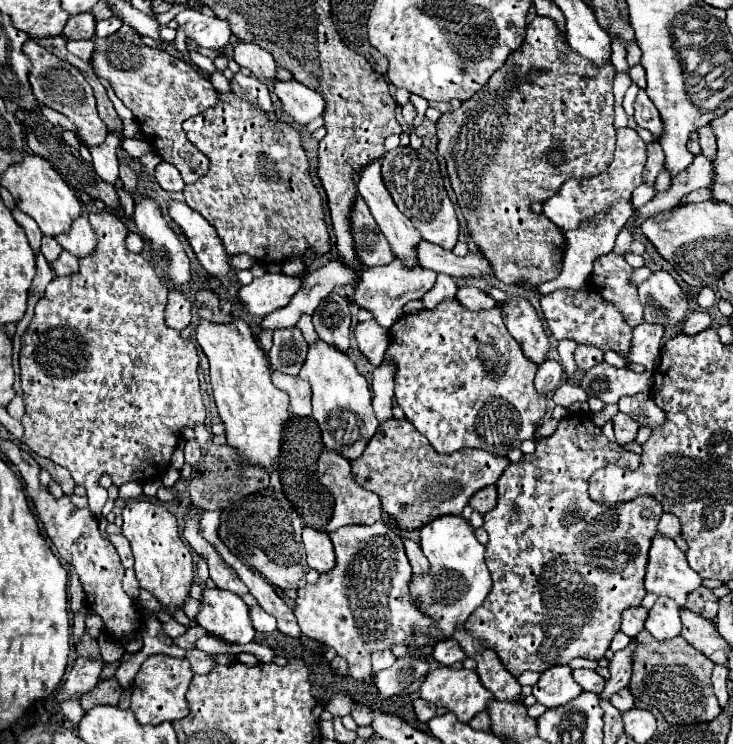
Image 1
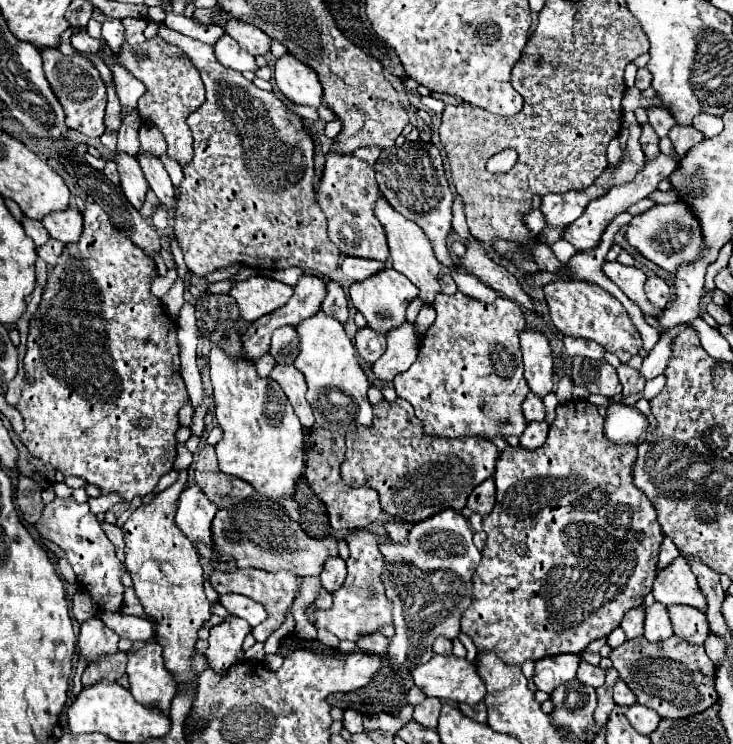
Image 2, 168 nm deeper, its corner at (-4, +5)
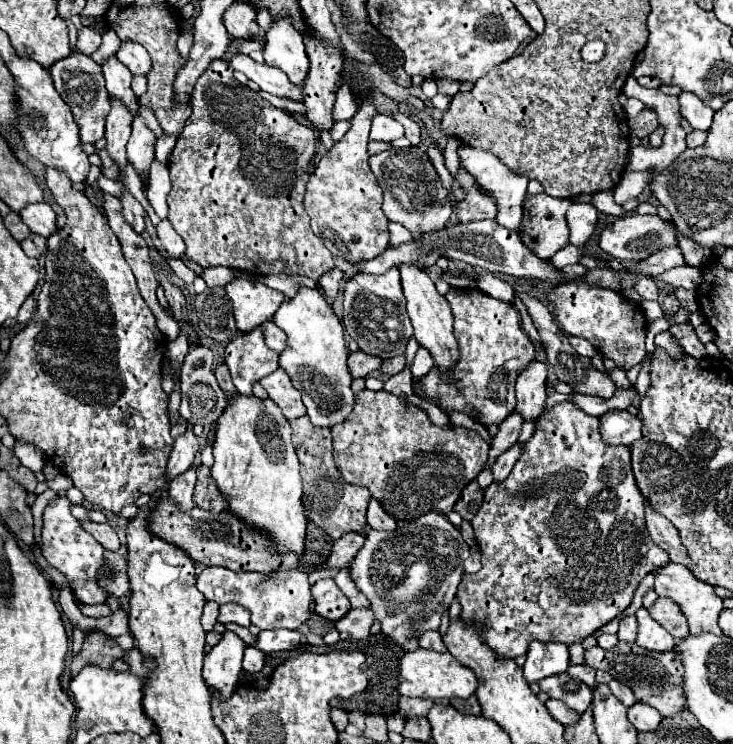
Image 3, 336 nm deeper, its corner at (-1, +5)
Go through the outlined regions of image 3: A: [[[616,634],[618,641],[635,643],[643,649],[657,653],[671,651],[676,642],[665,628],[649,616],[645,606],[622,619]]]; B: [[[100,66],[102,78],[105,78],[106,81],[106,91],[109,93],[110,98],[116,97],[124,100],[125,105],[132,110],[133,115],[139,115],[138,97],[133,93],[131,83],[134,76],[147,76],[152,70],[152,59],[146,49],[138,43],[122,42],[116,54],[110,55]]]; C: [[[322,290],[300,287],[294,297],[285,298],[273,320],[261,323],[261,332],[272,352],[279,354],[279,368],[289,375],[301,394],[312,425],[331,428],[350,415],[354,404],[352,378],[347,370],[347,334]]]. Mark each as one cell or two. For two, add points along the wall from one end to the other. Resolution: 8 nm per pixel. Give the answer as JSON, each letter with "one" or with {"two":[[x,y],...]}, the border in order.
{"A":{"two":[[634,614],[637,621],[637,634],[634,642]]},"B":{"two":[[116,54],[124,65],[133,76]]},"C":{"two":[[271,322],[274,322],[286,335],[285,346],[280,354]]}}

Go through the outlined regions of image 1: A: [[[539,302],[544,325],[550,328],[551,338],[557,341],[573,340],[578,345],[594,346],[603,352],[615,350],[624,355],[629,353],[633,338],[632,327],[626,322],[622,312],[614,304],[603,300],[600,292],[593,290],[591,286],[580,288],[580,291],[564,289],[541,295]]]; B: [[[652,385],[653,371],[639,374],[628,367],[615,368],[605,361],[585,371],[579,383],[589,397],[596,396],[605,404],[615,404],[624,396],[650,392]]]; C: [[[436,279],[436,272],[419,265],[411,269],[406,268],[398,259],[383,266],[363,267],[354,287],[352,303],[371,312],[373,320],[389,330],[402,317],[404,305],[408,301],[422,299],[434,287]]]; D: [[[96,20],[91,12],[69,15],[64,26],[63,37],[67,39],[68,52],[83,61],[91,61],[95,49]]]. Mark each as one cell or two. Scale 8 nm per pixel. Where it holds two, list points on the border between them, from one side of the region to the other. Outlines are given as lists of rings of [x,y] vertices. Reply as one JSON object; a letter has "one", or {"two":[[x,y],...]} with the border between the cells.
{"A":"one","B":"one","C":"one","D":{"two":[[94,39],[71,38],[67,40]]}}

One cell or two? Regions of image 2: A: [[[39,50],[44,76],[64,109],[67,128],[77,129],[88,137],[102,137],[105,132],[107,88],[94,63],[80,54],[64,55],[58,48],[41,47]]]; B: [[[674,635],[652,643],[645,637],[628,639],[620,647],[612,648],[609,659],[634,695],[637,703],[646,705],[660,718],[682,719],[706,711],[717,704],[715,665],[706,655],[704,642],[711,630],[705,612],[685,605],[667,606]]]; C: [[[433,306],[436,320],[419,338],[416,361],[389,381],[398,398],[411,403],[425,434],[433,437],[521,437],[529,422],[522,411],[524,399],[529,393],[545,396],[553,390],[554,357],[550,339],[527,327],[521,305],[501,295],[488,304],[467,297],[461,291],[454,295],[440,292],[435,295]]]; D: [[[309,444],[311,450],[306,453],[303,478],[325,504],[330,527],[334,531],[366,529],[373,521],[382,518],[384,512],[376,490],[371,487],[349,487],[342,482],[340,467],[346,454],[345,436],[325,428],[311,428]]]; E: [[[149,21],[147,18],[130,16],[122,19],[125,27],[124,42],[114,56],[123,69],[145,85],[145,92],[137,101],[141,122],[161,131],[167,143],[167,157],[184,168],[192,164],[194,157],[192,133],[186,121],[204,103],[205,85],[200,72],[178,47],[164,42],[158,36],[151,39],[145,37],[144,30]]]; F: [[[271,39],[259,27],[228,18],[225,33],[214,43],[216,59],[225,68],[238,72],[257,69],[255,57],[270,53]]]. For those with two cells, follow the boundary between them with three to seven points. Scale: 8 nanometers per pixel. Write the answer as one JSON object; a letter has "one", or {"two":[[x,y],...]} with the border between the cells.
{"A":"one","B":{"two":[[674,635],[685,638],[693,644],[701,644],[703,646]]},"C":{"two":[[525,325],[517,335],[522,357],[523,378],[531,392]]},"D":"one","E":"one","F":{"two":[[225,33],[240,46],[254,57]]}}

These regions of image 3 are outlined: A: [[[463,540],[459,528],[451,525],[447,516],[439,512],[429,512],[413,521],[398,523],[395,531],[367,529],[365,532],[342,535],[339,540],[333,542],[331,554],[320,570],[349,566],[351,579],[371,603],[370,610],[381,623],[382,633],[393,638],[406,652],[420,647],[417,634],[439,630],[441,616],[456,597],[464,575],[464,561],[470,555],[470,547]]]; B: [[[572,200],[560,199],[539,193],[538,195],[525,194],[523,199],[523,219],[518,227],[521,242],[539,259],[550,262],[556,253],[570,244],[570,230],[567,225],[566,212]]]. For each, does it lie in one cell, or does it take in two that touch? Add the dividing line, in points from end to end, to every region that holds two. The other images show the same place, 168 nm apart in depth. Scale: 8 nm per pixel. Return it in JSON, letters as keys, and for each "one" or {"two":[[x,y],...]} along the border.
{"A":{"two":[[365,532],[365,540],[352,556],[349,565]]},"B":"one"}

